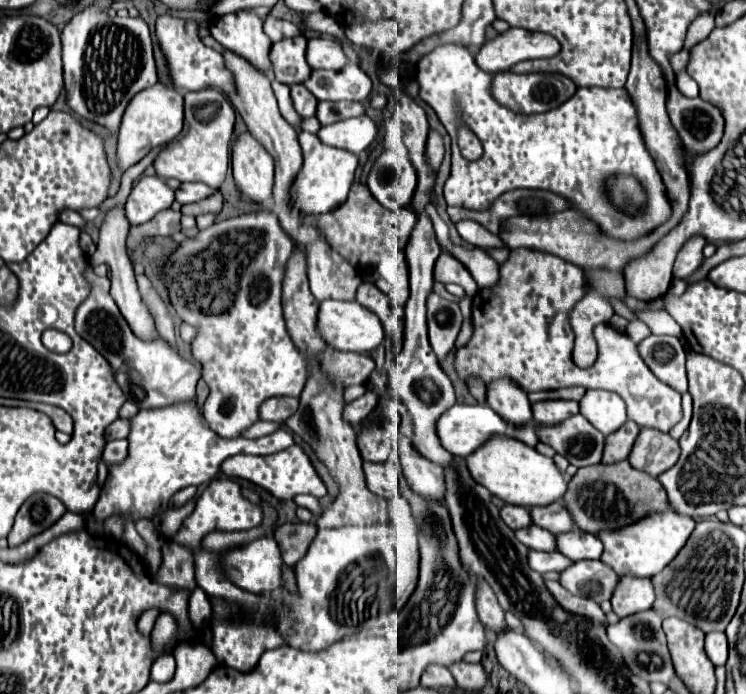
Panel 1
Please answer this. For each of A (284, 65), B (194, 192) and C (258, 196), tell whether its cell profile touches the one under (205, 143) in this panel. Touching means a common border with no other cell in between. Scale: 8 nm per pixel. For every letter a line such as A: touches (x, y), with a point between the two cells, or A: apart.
A: apart
B: touches (201, 182)
C: touches (231, 149)

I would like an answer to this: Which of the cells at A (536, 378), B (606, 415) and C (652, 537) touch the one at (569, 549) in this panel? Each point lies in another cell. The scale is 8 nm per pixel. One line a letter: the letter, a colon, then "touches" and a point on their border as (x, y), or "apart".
A: apart
B: apart
C: touches (602, 545)

